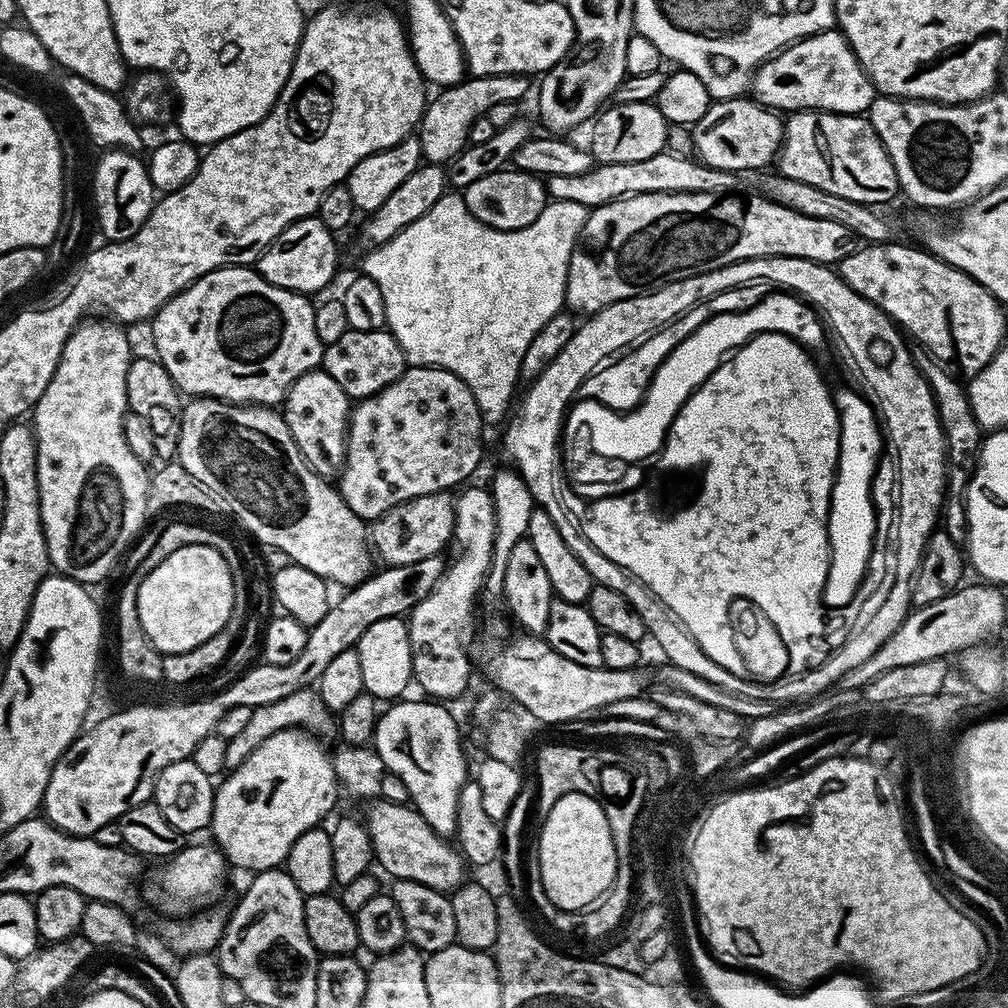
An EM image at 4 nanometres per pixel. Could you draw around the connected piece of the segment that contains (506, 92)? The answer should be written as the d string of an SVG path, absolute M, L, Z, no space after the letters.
M472 76L458 84L437 91L429 99L424 116L420 119L418 139L420 155L427 163L447 165L463 152L468 144L468 131L479 116L485 115L490 106L498 102L516 104L528 92L528 76Z

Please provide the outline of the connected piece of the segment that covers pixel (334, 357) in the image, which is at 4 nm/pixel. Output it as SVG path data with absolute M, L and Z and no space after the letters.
M349 328L336 342L330 342L324 349L322 371L330 374L338 386L353 401L359 402L386 390L406 371L402 346L398 346L391 332L378 330L354 330Z

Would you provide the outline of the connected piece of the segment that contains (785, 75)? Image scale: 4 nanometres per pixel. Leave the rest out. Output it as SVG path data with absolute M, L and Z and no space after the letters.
M839 30L805 36L804 39L789 44L787 48L781 48L775 56L765 60L757 68L750 92L764 107L784 114L819 110L840 112L844 116L867 113L878 95L872 86L872 80L852 53L848 39Z

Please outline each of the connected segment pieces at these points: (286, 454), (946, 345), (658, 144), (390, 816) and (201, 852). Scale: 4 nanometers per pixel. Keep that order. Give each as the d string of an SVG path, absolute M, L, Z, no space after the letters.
M213 396L189 399L183 405L180 413L180 441L176 451L180 465L196 479L197 483L207 488L224 508L225 506L228 507L240 519L241 526L250 535L257 536L269 549L277 548L282 550L283 553L288 554L291 563L313 571L321 579L331 582L333 585L336 583L344 584L343 586L355 586L372 575L374 571L374 565L372 565L374 556L370 551L370 536L366 531L365 521L361 520L358 514L354 514L354 510L350 510L350 506L346 506L346 502L340 497L339 491L333 485L331 488L328 485L331 483L325 477L314 472L311 466L305 462L304 455L302 455L296 445L296 439L290 434L288 423L286 423L283 415L275 407L257 406L254 404L229 404L226 400L215 400Z
M869 243L857 247L854 254L840 261L840 277L862 294L862 298L874 302L892 317L909 337L916 339L919 347L939 360L953 376L976 376L1005 343L1005 309L986 288L962 270L951 268L923 247L911 248L900 243Z
M613 103L596 116L591 125L590 151L593 161L596 164L613 164L614 162L642 162L642 158L654 158L654 154L665 151L669 127L670 124L664 120L655 103Z
M383 798L373 799L367 806L366 827L372 841L375 863L380 863L392 880L422 882L422 886L437 888L445 894L460 887L465 879L465 861L447 839L440 837L428 825L420 812L408 804L395 804Z
M192 844L180 849L175 856L165 859L156 872L156 877L148 884L148 896L172 918L182 918L195 910L203 909L220 892L224 884L226 861L219 848L208 844Z

